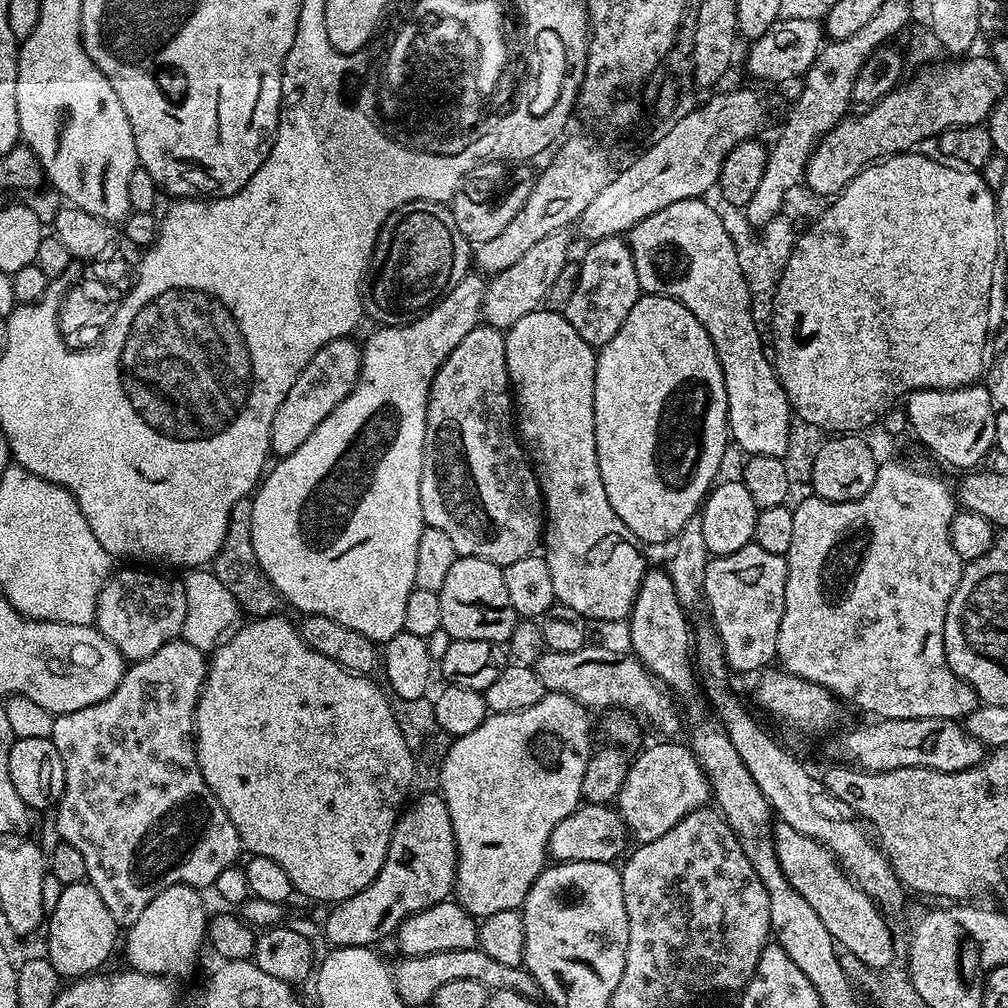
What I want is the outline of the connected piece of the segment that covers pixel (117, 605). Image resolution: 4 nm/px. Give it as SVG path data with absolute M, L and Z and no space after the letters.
M119 572L105 585L94 624L120 649L125 661L145 660L154 650L180 636L186 614L184 585L148 572Z

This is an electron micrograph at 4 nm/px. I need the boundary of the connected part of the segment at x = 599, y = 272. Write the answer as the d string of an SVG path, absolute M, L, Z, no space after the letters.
M601 235L588 248L584 261L580 264L580 277L576 280L576 289L568 296L568 305L562 308L562 315L582 334L587 344L602 346L618 334L626 314L641 298L638 274L634 270L634 258L627 243L619 235Z

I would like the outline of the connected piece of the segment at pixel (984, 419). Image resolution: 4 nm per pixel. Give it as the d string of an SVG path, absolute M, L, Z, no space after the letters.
M987 387L922 388L907 397L906 420L916 431L916 436L941 460L952 468L972 470L995 445L995 422L997 409Z

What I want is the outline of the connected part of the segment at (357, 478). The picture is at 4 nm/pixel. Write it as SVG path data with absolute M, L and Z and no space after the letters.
M469 274L464 279L455 281L448 291L427 312L417 316L414 322L377 327L377 332L368 341L363 341L360 376L350 392L342 398L342 402L338 402L338 406L334 406L330 414L326 414L326 418L322 418L322 422L318 422L314 434L310 434L310 438L306 438L306 442L302 442L298 450L277 459L276 465L271 465L270 471L255 489L250 500L250 531L254 554L258 558L260 569L268 575L268 581L300 614L334 618L334 622L342 622L342 626L350 626L350 630L358 630L358 634L366 634L366 638L377 642L393 640L399 632L404 631L406 598L410 598L412 589L416 587L414 565L418 563L418 538L422 538L422 530L426 526L420 501L420 483L424 469L424 439L428 429L428 393L432 391L432 379L435 378L436 371L444 365L445 358L456 349L458 342L462 342L462 338L466 338L466 334L478 327L484 285L485 281L479 275Z

